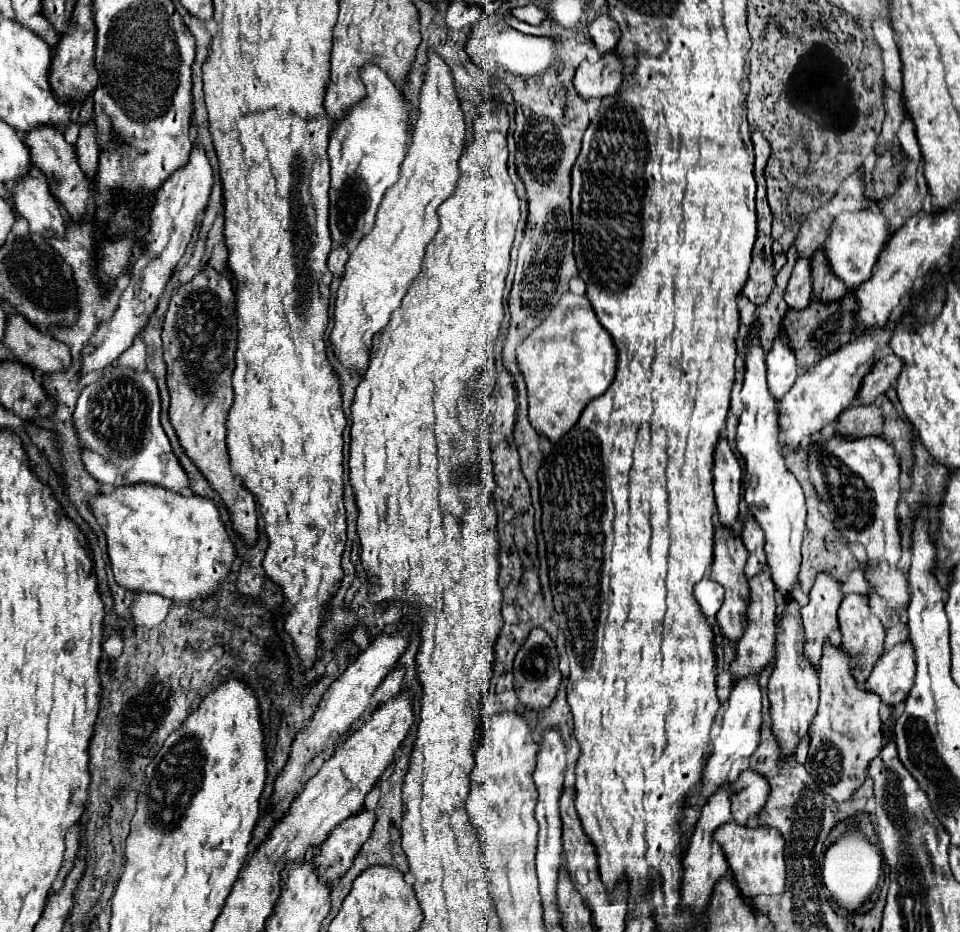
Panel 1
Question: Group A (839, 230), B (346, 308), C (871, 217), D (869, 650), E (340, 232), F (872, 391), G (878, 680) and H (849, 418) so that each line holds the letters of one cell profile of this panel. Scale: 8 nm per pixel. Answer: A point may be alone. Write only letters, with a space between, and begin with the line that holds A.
A C
B
D
E
F
G
H

